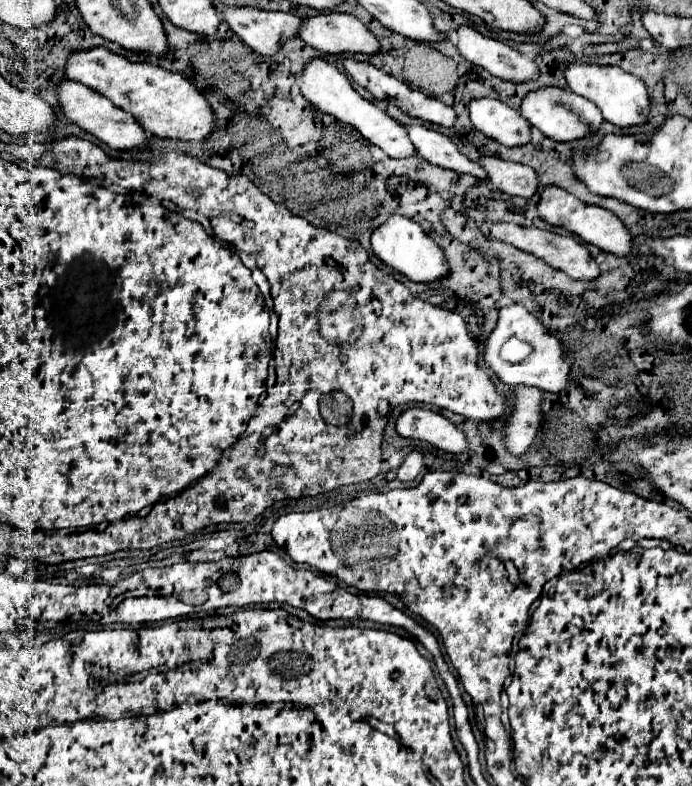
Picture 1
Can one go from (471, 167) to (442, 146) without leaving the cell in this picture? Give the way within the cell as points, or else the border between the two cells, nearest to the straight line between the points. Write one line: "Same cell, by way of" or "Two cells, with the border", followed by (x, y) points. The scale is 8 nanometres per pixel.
Same cell, by way of (442, 158)

